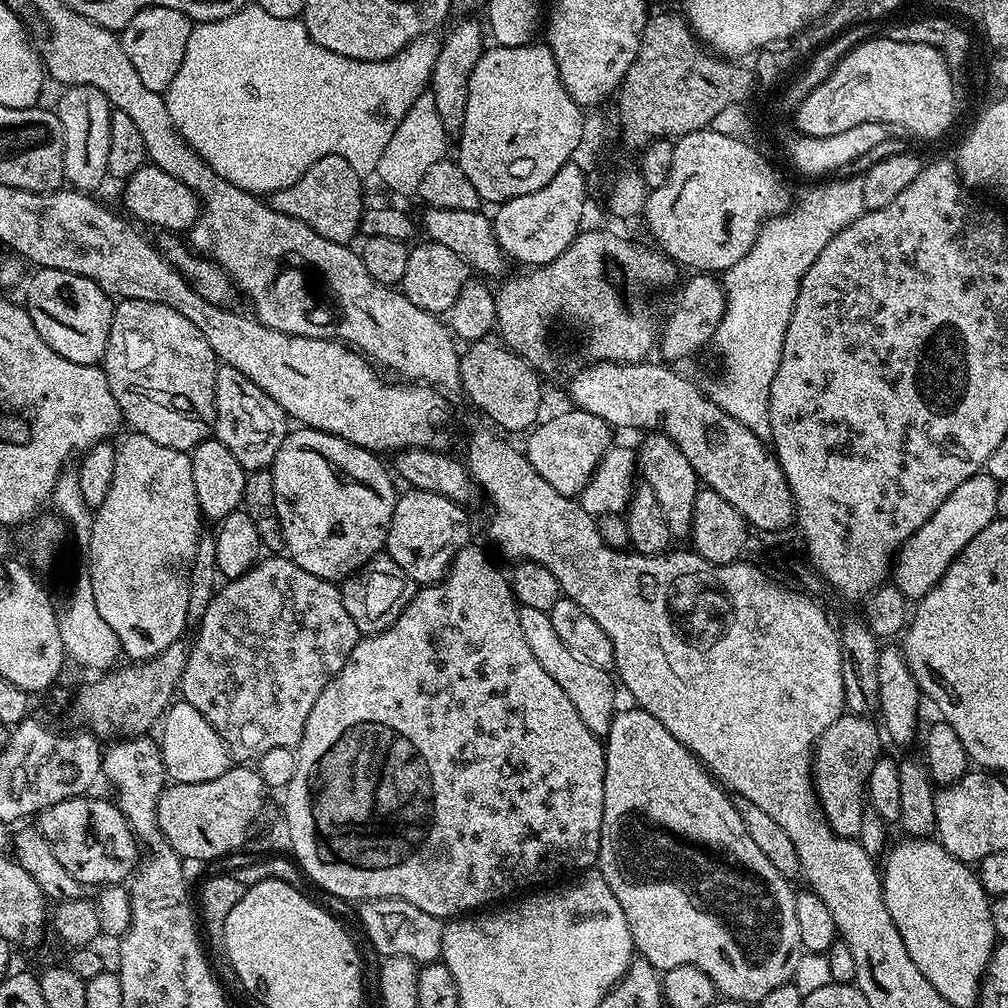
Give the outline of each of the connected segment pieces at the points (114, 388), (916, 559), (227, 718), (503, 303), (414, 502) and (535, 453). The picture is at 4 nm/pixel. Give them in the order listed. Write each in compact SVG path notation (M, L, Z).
M120 300L112 310L112 325L102 367L110 394L114 394L114 402L118 402L121 417L131 431L154 438L158 446L170 446L186 453L191 453L213 435L216 427L214 382L218 361L214 350L210 350L210 342L202 338L198 326L194 326L190 318L182 318L178 310L158 302Z
M981 470L966 478L966 482L951 492L938 510L934 510L934 514L930 514L930 518L926 518L926 522L922 522L922 526L918 526L918 530L907 540L903 551L908 552L908 576L920 590L927 590L938 583L966 542L970 542L974 534L982 534L982 530L997 519L999 489L1000 481L989 476L987 471Z
M284 554L269 555L257 562L245 576L227 581L216 592L206 609L206 616L200 627L195 629L194 636L196 641L193 639L190 644L186 670L180 679L179 695L186 702L190 702L190 706L194 706L194 710L198 710L198 714L202 714L202 718L206 718L210 726L214 726L214 730L218 730L233 757L240 759L241 756L244 759L241 761L244 762L255 761L275 748L295 749L306 730L306 718L310 718L310 710L314 710L314 702L318 702L318 694L322 694L326 685L340 673L342 666L346 666L346 658L350 658L354 646L362 639L362 633L354 626L354 618L350 618L350 614L346 614L346 606L342 606L339 587L333 581L323 580L314 574L306 574L306 570L299 568Z
M581 231L554 262L521 271L524 272L521 276L505 279L505 284L495 289L495 331L499 339L545 377L554 375L560 368L560 360L564 359L580 366L598 364L602 360L613 360L615 364L647 361L648 351L654 348L654 332L652 336L652 324L648 321L648 291L652 284L674 283L678 271L675 260L652 248L612 232Z
M417 488L397 495L394 514L386 534L386 555L408 575L408 579L420 586L431 586L443 581L446 566L460 550L470 544L468 516L465 509L442 494L434 494Z
M575 406L569 407L569 409L569 412L560 412L557 416L550 417L549 420L541 419L527 433L528 445L523 445L522 451L528 457L530 466L534 466L534 470L538 470L538 474L542 474L542 478L546 478L546 482L550 482L550 486L554 486L554 490L558 490L558 494L576 498L586 486L586 482L590 482L590 478L594 474L598 462L606 454L606 450L613 447L612 435L614 432L602 418Z

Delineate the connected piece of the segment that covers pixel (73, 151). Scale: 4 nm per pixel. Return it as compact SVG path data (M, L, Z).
M94 86L65 87L60 101L54 104L58 122L62 126L64 143L64 178L73 189L93 190L108 176L110 162L110 122L114 111L106 94Z

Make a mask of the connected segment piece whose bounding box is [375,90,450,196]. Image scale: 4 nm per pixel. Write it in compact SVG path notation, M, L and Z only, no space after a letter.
M426 90L410 106L406 118L398 122L398 130L394 130L390 142L386 142L386 150L382 150L382 158L378 158L375 175L380 176L390 191L400 196L408 196L411 192L413 195L419 189L426 170L449 155L448 140L450 133L442 126L442 118L438 118L431 91Z

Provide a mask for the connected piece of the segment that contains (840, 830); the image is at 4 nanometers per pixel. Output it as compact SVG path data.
M851 714L839 716L834 722L834 726L826 726L824 733L816 739L816 746L812 754L812 775L816 785L816 798L820 801L820 810L835 832L849 838L859 837L862 830L862 814L866 807L868 779L876 763L882 759L882 752L880 752L882 732L875 723L872 725L870 721L868 716Z

